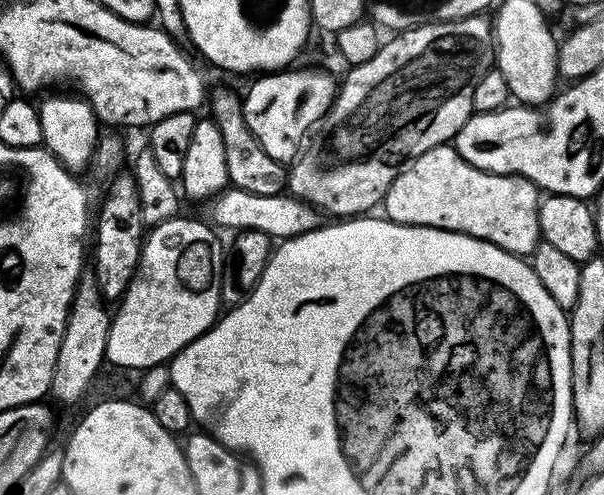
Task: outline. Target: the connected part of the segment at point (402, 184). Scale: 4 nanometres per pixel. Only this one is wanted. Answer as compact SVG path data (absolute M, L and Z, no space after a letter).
M451 143L426 150L397 174L382 196L387 219L398 224L422 224L465 232L489 244L496 244L513 254L533 247L538 236L534 213L538 196L533 185L521 176L495 176L470 166Z

